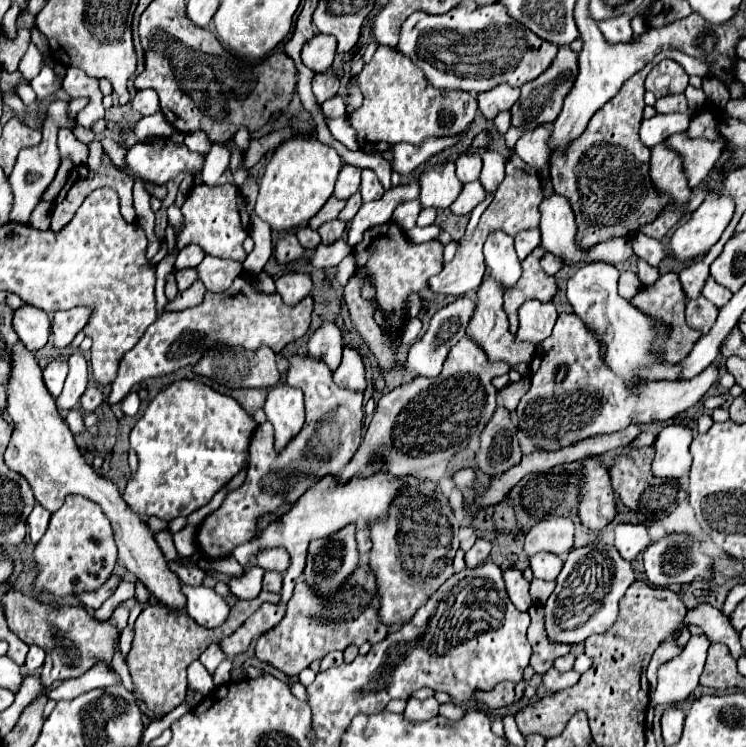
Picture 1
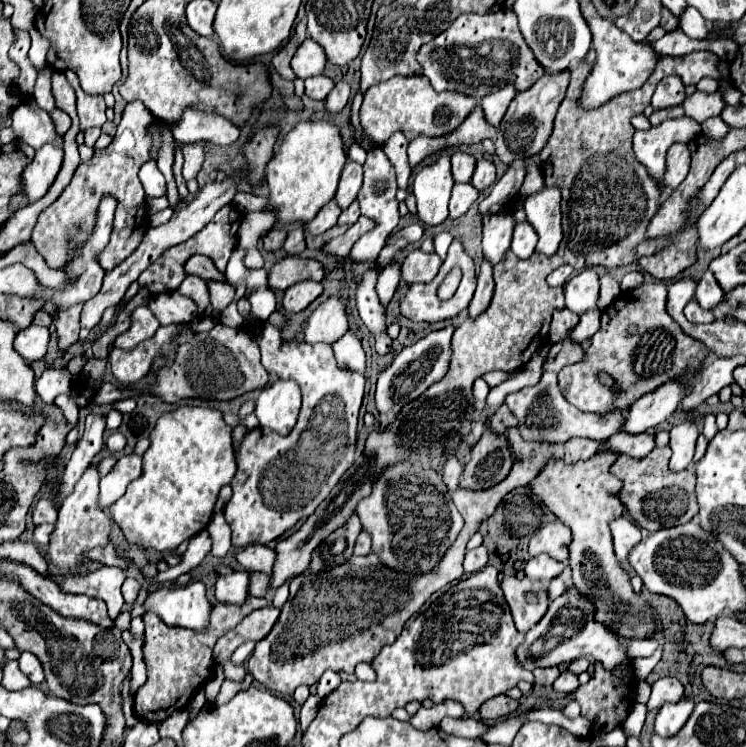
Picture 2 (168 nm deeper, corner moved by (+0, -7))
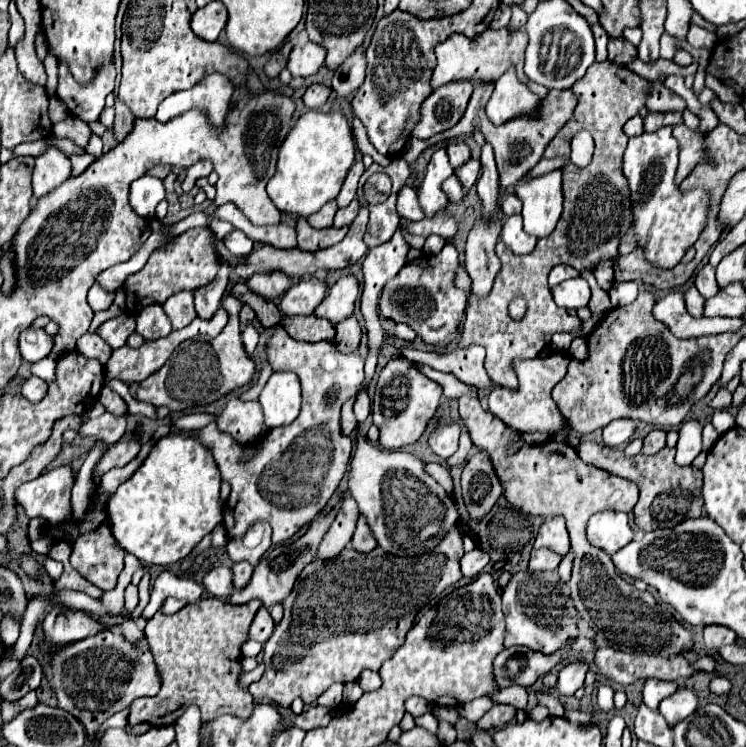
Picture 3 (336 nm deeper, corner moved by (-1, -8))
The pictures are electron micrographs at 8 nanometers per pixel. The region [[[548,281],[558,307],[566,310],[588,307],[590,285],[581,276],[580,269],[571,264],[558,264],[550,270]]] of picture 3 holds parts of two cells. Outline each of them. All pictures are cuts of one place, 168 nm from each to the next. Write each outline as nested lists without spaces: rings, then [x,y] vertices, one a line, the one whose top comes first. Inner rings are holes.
[[[558,264],[550,270],[548,279],[549,286],[550,288],[554,288],[560,285],[560,283],[563,283],[563,281],[578,276],[581,276],[580,269],[572,267],[571,264]]]
[[[582,276],[567,279],[551,290],[556,305],[566,310],[588,307],[591,298],[588,280]]]

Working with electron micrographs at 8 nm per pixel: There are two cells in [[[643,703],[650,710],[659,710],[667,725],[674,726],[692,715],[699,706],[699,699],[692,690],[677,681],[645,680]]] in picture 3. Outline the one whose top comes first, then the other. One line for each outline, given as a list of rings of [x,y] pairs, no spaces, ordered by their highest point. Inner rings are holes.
[[[660,679],[645,680],[645,687],[643,688],[643,703],[650,710],[659,710],[659,703],[673,695],[679,688],[681,683],[677,681],[663,681]]]
[[[680,685],[673,695],[666,697],[659,703],[659,712],[667,725],[674,726],[692,715],[699,706],[699,699],[692,690]]]

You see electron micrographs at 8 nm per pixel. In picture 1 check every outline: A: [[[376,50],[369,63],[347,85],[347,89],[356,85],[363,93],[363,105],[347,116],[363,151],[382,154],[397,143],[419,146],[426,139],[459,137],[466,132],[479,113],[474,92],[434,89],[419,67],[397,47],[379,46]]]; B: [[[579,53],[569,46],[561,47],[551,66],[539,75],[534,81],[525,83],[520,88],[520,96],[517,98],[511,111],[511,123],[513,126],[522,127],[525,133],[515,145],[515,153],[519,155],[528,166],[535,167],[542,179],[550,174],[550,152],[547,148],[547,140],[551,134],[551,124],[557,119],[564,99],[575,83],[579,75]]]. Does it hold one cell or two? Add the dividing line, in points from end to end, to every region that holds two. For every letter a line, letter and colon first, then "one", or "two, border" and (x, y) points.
A: one
B: two, border (550, 125), (548, 123), (541, 123), (526, 132)

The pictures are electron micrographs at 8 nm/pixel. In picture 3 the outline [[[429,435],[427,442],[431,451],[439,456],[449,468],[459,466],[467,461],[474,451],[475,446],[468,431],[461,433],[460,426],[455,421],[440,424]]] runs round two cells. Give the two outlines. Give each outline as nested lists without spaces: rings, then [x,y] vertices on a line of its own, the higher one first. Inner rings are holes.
[[[455,421],[442,423],[437,429],[432,430],[427,442],[431,451],[444,462],[458,451],[460,434],[460,426]]]
[[[468,431],[462,432],[460,435],[458,451],[456,451],[452,457],[444,461],[449,468],[459,466],[464,463],[464,461],[467,461],[467,458],[469,458],[472,451],[474,451],[475,446],[473,445],[473,441],[469,436]]]

